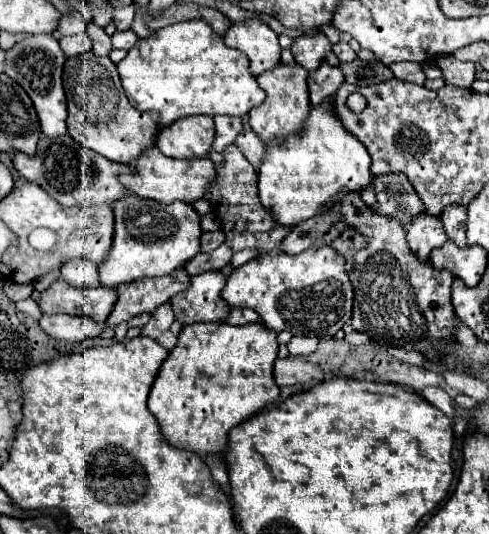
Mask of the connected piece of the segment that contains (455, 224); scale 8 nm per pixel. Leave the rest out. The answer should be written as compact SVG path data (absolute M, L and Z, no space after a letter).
M451 205L451 207L445 207L443 215L441 215L441 221L443 221L443 229L447 233L447 237L457 243L459 247L465 247L465 223L467 223L467 209L465 207L459 207L459 205Z

